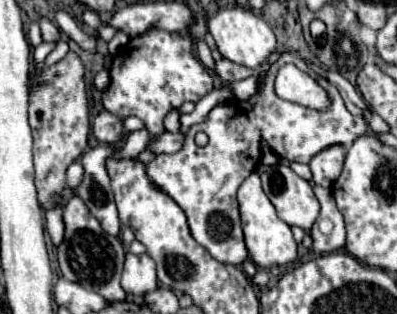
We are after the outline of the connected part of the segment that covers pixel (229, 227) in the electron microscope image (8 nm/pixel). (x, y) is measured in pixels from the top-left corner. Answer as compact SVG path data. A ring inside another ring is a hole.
M282 53L280 59L270 65L264 83L260 85L258 93L246 101L228 101L222 105L216 105L210 113L208 119L192 125L188 129L188 133L184 135L184 147L174 153L162 153L156 155L148 165L146 165L146 173L150 177L150 181L164 191L166 195L170 195L186 213L188 217L188 225L190 225L190 233L192 237L208 249L208 253L222 263L230 263L230 265L242 265L248 259L248 249L244 243L244 233L240 227L240 211L238 211L238 199L236 199L236 191L242 185L242 181L256 169L256 165L262 161L262 141L268 143L268 147L272 149L272 153L276 153L282 159L288 161L298 161L298 163L310 163L310 159L332 147L332 145L352 145L352 141L356 141L356 137L366 135L368 125L364 121L364 117L360 115L352 115L338 89L328 83L324 77L316 75L312 71L312 77L328 89L328 95L332 99L332 107L328 109L328 113L320 113L314 109L306 109L302 105L290 103L290 101L282 101L276 93L274 93L274 77L276 71L286 65L286 63L294 63L294 65L306 65L306 61L294 53ZM204 131L208 135L208 143L204 147L200 147L194 137L196 133Z

